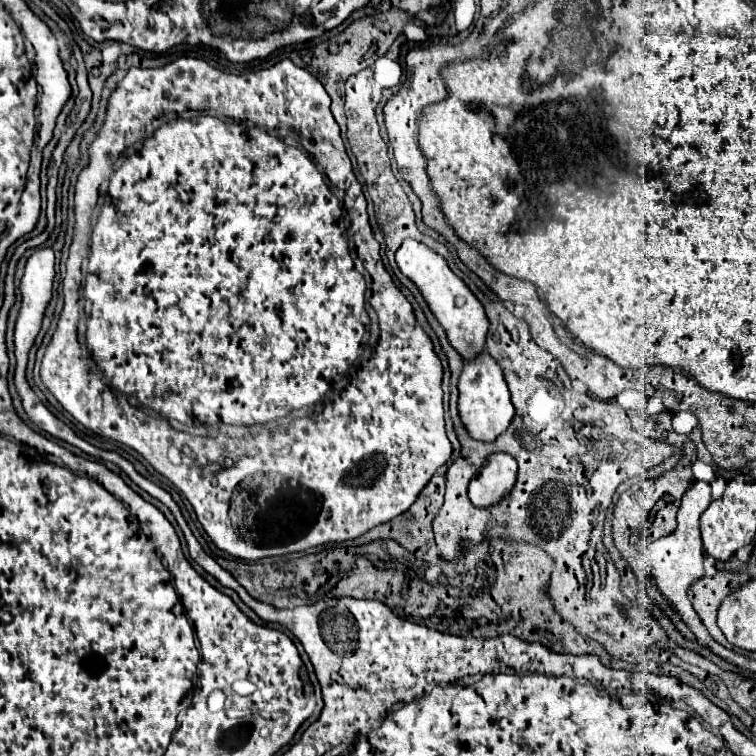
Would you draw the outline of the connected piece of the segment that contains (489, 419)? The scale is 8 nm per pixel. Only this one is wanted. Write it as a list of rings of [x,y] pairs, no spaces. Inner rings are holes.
[[[483,351],[477,359],[465,363],[463,373],[459,377],[459,417],[461,423],[465,425],[467,433],[471,439],[477,441],[493,441],[497,439],[497,435],[505,433],[513,415],[515,415],[515,407],[511,403],[511,395],[503,377],[503,369],[497,365],[497,361]]]

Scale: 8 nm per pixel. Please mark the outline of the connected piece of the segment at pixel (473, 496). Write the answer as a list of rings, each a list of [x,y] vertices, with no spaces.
[[[495,453],[469,483],[469,499],[475,507],[491,507],[509,495],[517,481],[517,461],[507,453]]]

